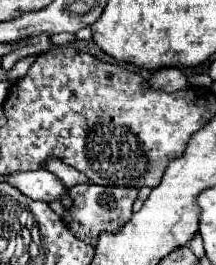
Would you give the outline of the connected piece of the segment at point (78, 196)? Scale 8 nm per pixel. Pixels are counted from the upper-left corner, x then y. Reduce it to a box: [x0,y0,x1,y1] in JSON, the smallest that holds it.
[66,183,138,245]

